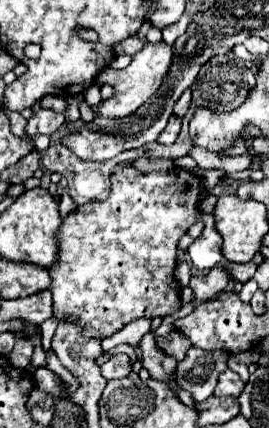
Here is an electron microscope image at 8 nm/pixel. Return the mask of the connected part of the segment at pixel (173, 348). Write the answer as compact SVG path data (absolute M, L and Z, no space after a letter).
M172 330L168 336L156 336L156 342L158 342L158 348L160 348L166 356L176 358L178 362L184 358L186 350L192 346L190 340L188 340L184 334L176 332L176 330Z

